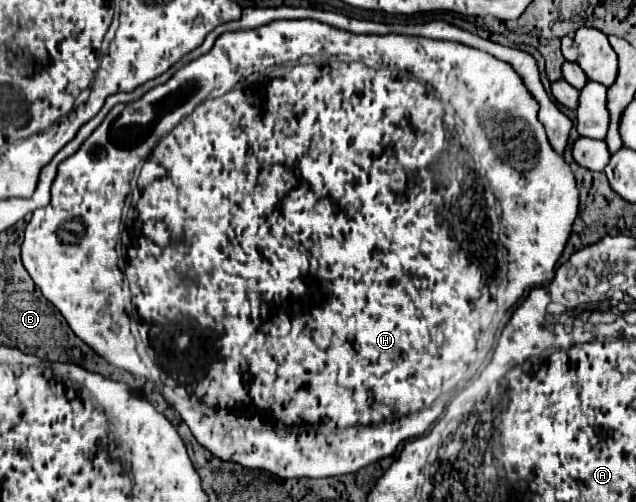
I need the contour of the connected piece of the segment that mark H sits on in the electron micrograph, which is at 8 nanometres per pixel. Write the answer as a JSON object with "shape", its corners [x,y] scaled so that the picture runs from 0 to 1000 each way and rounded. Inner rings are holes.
{"shape":[[[486,36],[486,40],[432,40],[432,44],[423,44],[423,48],[417,48],[417,52],[407,52],[407,56],[398,56],[398,60],[376,60],[376,64],[354,64],[354,68],[347,68],[347,72],[344,72],[344,76],[341,76],[341,84],[338,84],[338,92],[335,92],[335,96],[332,96],[332,100],[329,100],[329,104],[325,104],[325,108],[319,108],[319,112],[313,112],[313,116],[310,116],[310,120],[303,120],[303,124],[297,124],[297,127],[294,127],[294,131],[291,131],[291,135],[285,135],[285,139],[281,139],[281,143],[278,143],[278,147],[275,147],[275,151],[272,151],[272,155],[269,155],[269,159],[263,159],[263,163],[259,163],[259,167],[253,167],[253,171],[244,171],[244,175],[241,175],[241,179],[234,179],[234,183],[231,183],[231,187],[225,187],[225,191],[222,191],[222,195],[219,195],[219,203],[215,203],[215,199],[212,199],[212,203],[200,203],[200,207],[184,207],[184,211],[181,211],[181,215],[178,215],[178,219],[175,219],[175,223],[171,223],[171,227],[168,227],[168,231],[165,231],[165,239],[162,239],[162,243],[159,243],[159,251],[156,251],[156,255],[153,255],[153,259],[149,259],[149,263],[146,263],[146,267],[143,267],[143,271],[140,271],[140,275],[137,275],[137,279],[134,279],[134,283],[131,283],[131,287],[127,287],[127,295],[124,295],[124,299],[121,299],[121,303],[118,303],[118,307],[115,307],[115,311],[112,311],[112,315],[105,315],[105,319],[102,319],[102,323],[96,323],[96,327],[93,327],[93,343],[90,343],[90,355],[86,355],[86,363],[83,363],[83,375],[80,375],[80,402],[77,402],[77,410],[71,410],[71,414],[61,414],[61,418],[55,418],[55,422],[52,422],[52,434],[49,434],[49,442],[46,442],[46,446],[42,446],[42,454],[39,454],[39,478],[36,478],[36,486],[33,486],[33,514],[36,514],[36,530],[39,530],[39,538],[42,538],[42,542],[46,542],[46,546],[49,546],[49,554],[52,554],[52,562],[55,562],[55,566],[58,566],[58,574],[61,574],[61,578],[64,578],[64,586],[68,586],[68,590],[71,590],[71,594],[74,594],[74,598],[77,598],[77,602],[80,602],[80,606],[83,606],[83,610],[86,610],[86,614],[90,614],[90,618],[93,618],[93,622],[96,622],[96,625],[99,625],[99,633],[102,633],[102,637],[105,637],[105,641],[108,641],[108,649],[112,649],[112,657],[115,657],[115,661],[118,661],[118,665],[121,665],[121,669],[124,669],[124,673],[127,673],[127,677],[131,677],[131,681],[134,681],[134,685],[137,685],[137,689],[140,689],[140,693],[146,693],[146,697],[153,697],[153,705],[159,705],[159,713],[165,713],[165,717],[168,717],[168,721],[171,721],[171,725],[178,725],[178,729],[184,729],[184,733],[190,733],[190,737],[197,737],[197,741],[206,741],[206,745],[212,745],[212,749],[228,749],[228,753],[231,753],[231,757],[234,757],[234,761],[241,761],[241,765],[244,765],[244,773],[247,773],[247,777],[250,777],[250,781],[253,781],[253,789],[256,789],[256,793],[259,793],[259,797],[263,797],[263,801],[266,801],[266,805],[269,805],[269,809],[272,809],[272,813],[275,813],[275,817],[278,817],[278,821],[281,821],[281,829],[285,829],[285,833],[288,833],[288,841],[291,841],[291,845],[294,845],[294,849],[297,849],[297,857],[300,857],[300,861],[303,861],[303,869],[307,869],[307,873],[310,873],[310,880],[313,880],[313,884],[316,884],[316,888],[322,888],[322,892],[325,892],[325,896],[329,896],[329,900],[332,900],[332,904],[335,904],[335,908],[341,908],[341,912],[347,912],[347,916],[354,916],[354,920],[369,920],[369,924],[379,924],[379,928],[385,928],[385,932],[407,932],[407,936],[420,936],[420,940],[426,940],[426,944],[436,944],[436,948],[439,948],[439,952],[514,952],[514,948],[533,948],[533,944],[552,944],[552,940],[561,940],[561,936],[564,936],[564,932],[574,932],[574,928],[580,928],[580,924],[586,924],[586,920],[593,920],[593,916],[599,916],[599,912],[608,912],[608,908],[615,908],[615,904],[618,904],[618,900],[621,900],[621,896],[624,896],[624,888],[627,888],[627,884],[631,884],[631,880],[637,880],[637,876],[643,876],[643,873],[656,873],[656,869],[662,869],[662,865],[668,865],[668,861],[671,861],[671,857],[675,857],[675,853],[678,853],[678,845],[681,845],[681,841],[684,841],[684,837],[687,837],[687,833],[690,833],[690,829],[693,829],[693,825],[697,825],[697,817],[700,817],[700,809],[703,809],[703,801],[706,801],[706,797],[709,797],[709,793],[712,793],[712,789],[715,789],[715,785],[720,785],[720,783],[722,783],[722,781],[725,781],[725,779],[726,779],[726,777],[728,777],[728,775],[730,775],[730,773],[731,773],[731,771],[733,771],[733,761],[737,761],[737,759],[741,759],[741,757],[742,757],[742,755],[745,755],[745,753],[747,753],[747,749],[748,749],[748,747],[750,747],[750,745],[752,745],[752,741],[753,741],[753,739],[755,739],[755,735],[756,735],[756,731],[758,731],[758,729],[759,729],[759,725],[761,725],[761,721],[763,721],[763,717],[764,717],[764,713],[766,713],[766,711],[767,711],[767,709],[769,709],[769,707],[770,707],[770,703],[772,703],[772,699],[774,699],[774,697],[775,697],[775,693],[777,693],[777,689],[778,689],[778,685],[780,685],[780,681],[781,681],[781,675],[783,675],[783,671],[785,671],[785,667],[786,667],[786,661],[788,661],[788,643],[789,643],[789,637],[791,637],[791,631],[792,631],[792,627],[794,627],[794,625],[796,625],[796,622],[797,622],[797,620],[799,620],[799,618],[800,618],[800,616],[802,616],[802,614],[803,614],[803,612],[805,612],[805,610],[807,610],[807,608],[810,608],[810,606],[811,606],[811,604],[813,604],[813,602],[814,602],[814,600],[816,600],[816,596],[818,596],[818,594],[819,594],[819,592],[821,592],[821,590],[822,590],[822,582],[825,582],[825,578],[829,578],[829,574],[838,574],[838,570],[847,570],[847,566],[857,566],[857,562],[866,562],[866,558],[869,558],[869,550],[873,550],[873,526],[876,526],[876,518],[879,518],[879,514],[882,514],[882,506],[885,506],[885,498],[888,498],[888,490],[892,490],[892,482],[895,482],[895,470],[898,470],[898,462],[901,462],[901,442],[904,442],[904,434],[907,434],[907,430],[910,430],[910,378],[907,378],[907,363],[904,363],[904,351],[901,351],[901,343],[898,343],[898,335],[895,335],[895,327],[892,327],[892,323],[888,323],[888,319],[885,319],[885,311],[879,311],[879,307],[876,307],[876,303],[873,303],[873,299],[869,299],[869,295],[866,295],[866,291],[863,291],[863,279],[860,279],[860,267],[857,267],[857,255],[854,255],[854,247],[851,247],[851,243],[847,243],[847,235],[844,235],[844,223],[847,223],[847,207],[844,207],[844,199],[841,199],[841,195],[838,195],[838,187],[832,187],[832,179],[829,179],[829,171],[825,171],[825,163],[822,163],[822,155],[816,155],[816,147],[813,147],[813,143],[810,143],[810,139],[807,139],[807,131],[803,131],[803,127],[797,127],[797,124],[791,124],[791,120],[781,120],[781,116],[778,116],[778,112],[772,112],[772,108],[766,108],[766,104],[759,104],[759,100],[750,100],[750,96],[741,96],[741,92],[731,92],[731,88],[722,88],[722,84],[703,84],[703,80],[675,80],[675,76],[665,76],[665,72],[631,72],[631,68],[605,68],[605,72],[583,72],[583,68],[571,68],[571,72],[568,72],[568,68],[555,68],[555,64],[546,64],[546,60],[542,60],[542,64],[539,64],[539,60],[533,60],[533,56],[527,56],[527,52],[517,52],[517,48],[508,48],[508,44],[498,44],[498,40],[489,40],[489,36]],[[480,108],[483,108],[483,112],[495,112],[495,120],[492,120],[492,124],[489,124],[489,127],[454,127],[454,124],[467,124],[467,120],[470,120],[470,116],[473,116],[473,112],[480,112]],[[737,355],[744,355],[744,363],[741,363],[741,367],[734,367],[734,359],[737,359]],[[203,363],[204,363],[204,371],[206,371],[206,375],[208,375],[208,376],[212,376],[212,375],[215,375],[215,371],[219,371],[219,386],[222,386],[222,402],[219,402],[219,418],[225,418],[225,410],[228,410],[228,426],[203,426],[203,430],[209,430],[209,438],[206,438],[206,442],[203,442],[203,446],[200,446],[200,450],[197,450],[197,454],[193,454],[193,450],[190,450],[190,414],[193,414],[193,410],[197,410],[197,394],[200,394],[200,386],[203,386],[203,382],[206,382],[206,375],[203,375]],[[709,394],[715,394],[715,398],[712,398],[712,422],[709,422],[709,426],[712,426],[712,430],[706,430],[706,426],[700,426],[700,418],[709,418],[709,414],[706,414],[706,410],[709,410],[709,402],[706,402],[706,398],[709,398]],[[181,438],[184,438],[184,446],[187,446],[187,458],[190,458],[190,462],[187,462],[187,474],[190,474],[190,486],[187,486],[187,482],[181,482],[181,470],[184,470],[184,454],[181,454]],[[190,490],[193,490],[193,502],[197,502],[197,554],[200,554],[200,562],[203,562],[203,582],[206,582],[206,594],[200,594],[200,586],[197,586],[197,582],[193,582],[193,570],[190,570],[190,566],[193,566],[193,546],[190,546],[190,538],[187,538],[187,534],[184,534],[184,518],[187,518],[187,506],[184,506],[184,498],[190,498]],[[203,598],[206,598],[206,606],[209,606],[209,618],[200,618],[200,602],[203,602]]]}

